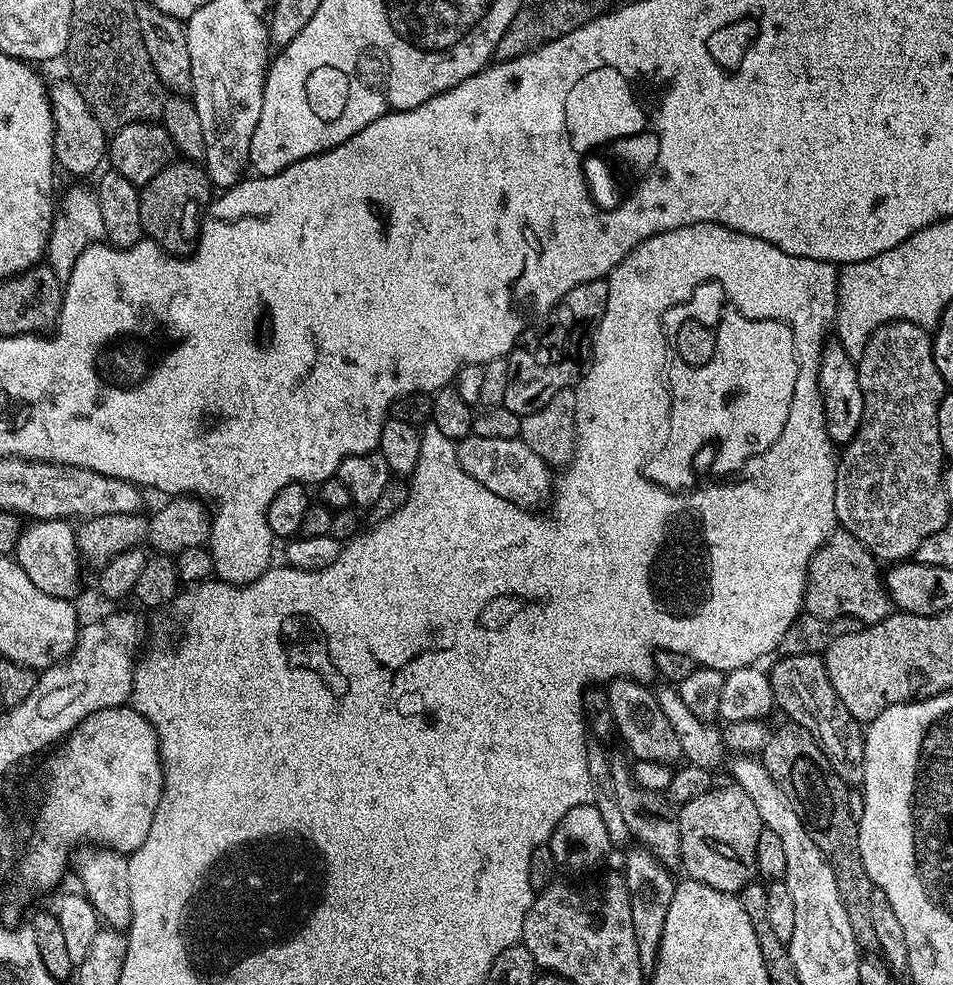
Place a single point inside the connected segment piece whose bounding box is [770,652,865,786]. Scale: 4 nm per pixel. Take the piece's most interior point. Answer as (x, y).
(801, 687)

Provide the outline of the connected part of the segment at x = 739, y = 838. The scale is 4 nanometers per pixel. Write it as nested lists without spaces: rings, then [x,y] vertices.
[[[735,782],[729,788],[713,787],[711,792],[698,794],[690,802],[679,805],[680,821],[680,863],[683,871],[699,884],[710,886],[719,892],[739,894],[745,886],[757,879],[756,851],[758,850],[758,834],[762,834],[764,823],[758,818],[758,806],[754,806],[754,798],[746,794]]]

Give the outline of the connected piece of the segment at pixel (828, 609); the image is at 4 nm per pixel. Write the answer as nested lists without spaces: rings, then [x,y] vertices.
[[[843,530],[832,532],[823,546],[816,551],[808,567],[803,611],[809,616],[817,616],[823,620],[839,620],[842,616],[853,616],[864,626],[882,622],[893,611],[894,605],[888,598],[888,590],[882,579],[882,568],[880,572],[879,566],[881,567],[877,557],[872,555],[869,548],[862,546],[862,542],[854,538],[854,534]]]

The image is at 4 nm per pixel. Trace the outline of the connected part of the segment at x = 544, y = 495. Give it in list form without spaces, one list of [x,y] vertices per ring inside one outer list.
[[[470,435],[459,441],[456,446],[456,457],[460,468],[470,478],[482,482],[486,490],[494,490],[498,498],[506,498],[506,502],[517,504],[525,510],[539,509],[539,504],[549,499],[554,488],[554,476],[548,464],[526,446],[519,438],[482,438]]]

